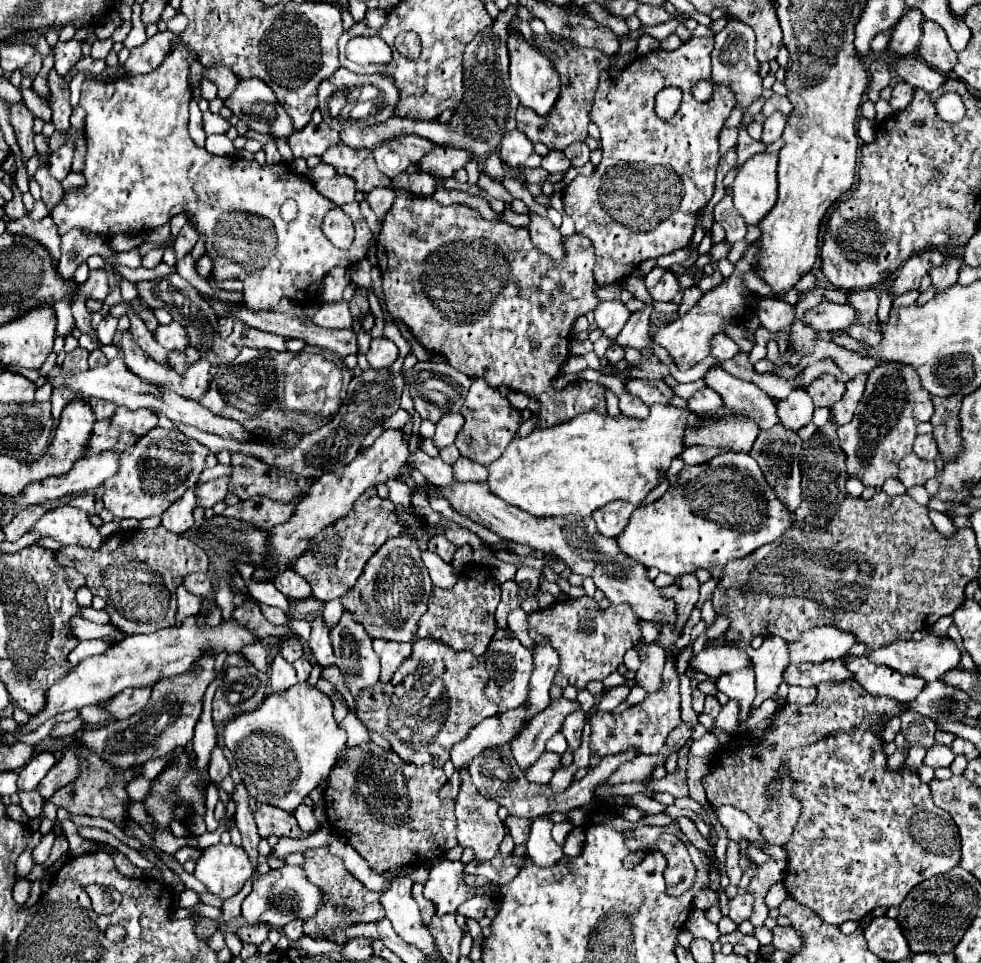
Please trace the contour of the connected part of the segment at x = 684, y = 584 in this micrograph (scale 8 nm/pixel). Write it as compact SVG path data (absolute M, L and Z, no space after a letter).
M687 574L687 576L681 576L679 580L675 580L675 584L661 588L661 592L663 592L663 596L675 600L677 614L679 614L677 626L681 628L685 624L685 620L689 620L689 614L699 600L699 580L695 578L695 574Z

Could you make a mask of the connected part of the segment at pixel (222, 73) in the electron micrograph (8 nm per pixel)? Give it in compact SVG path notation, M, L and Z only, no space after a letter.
M209 66L209 68L203 70L203 78L211 80L219 88L217 96L221 100L225 100L233 92L233 88L235 88L235 84L239 80L227 66Z

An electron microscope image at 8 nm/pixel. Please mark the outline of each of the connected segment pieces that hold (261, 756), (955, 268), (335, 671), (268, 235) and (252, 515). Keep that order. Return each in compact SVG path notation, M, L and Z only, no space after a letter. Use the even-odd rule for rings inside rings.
M303 682L283 694L269 694L253 712L229 720L223 728L223 742L241 766L249 796L261 804L293 812L311 790L327 780L347 736L333 720L331 700Z
M945 252L945 260L941 266L935 266L931 270L931 278L933 278L933 286L937 286L939 292L943 292L945 288L953 286L959 278L959 270L963 266L963 258L959 258L959 254L951 254Z
M327 666L321 670L321 678L325 678L327 682L331 682L340 691L347 704L353 712L356 712L355 700L350 690L343 684L343 674L336 666Z
M175 46L175 50L167 54L163 64L151 74L125 76L109 82L83 82L79 106L85 110L87 148L83 175L87 178L87 186L81 190L69 190L63 196L61 204L51 212L59 234L69 232L71 228L81 228L105 238L111 238L119 232L145 234L147 230L167 224L175 214L187 214L187 220L193 222L197 234L205 234L205 248L209 258L213 260L211 276L215 280L245 282L243 294L247 308L271 308L277 306L281 298L289 298L295 302L313 302L325 274L331 268L349 268L367 256L369 246L375 242L373 232L369 230L369 226L355 226L353 244L347 250L339 250L321 232L321 222L325 214L335 208L335 204L329 198L321 196L307 176L289 170L291 166L287 164L261 166L239 156L221 158L195 146L187 132L191 100L187 68L191 60L195 60L195 54L191 54L187 46ZM287 198L293 198L299 206L299 214L291 222L285 222L279 216L279 208Z
M251 498L235 506L227 506L221 516L249 522L259 530L271 530L273 526L287 522L293 508L295 504L281 504L269 498Z

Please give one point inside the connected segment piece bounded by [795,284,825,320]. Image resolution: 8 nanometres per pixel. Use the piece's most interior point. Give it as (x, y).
(810, 299)

